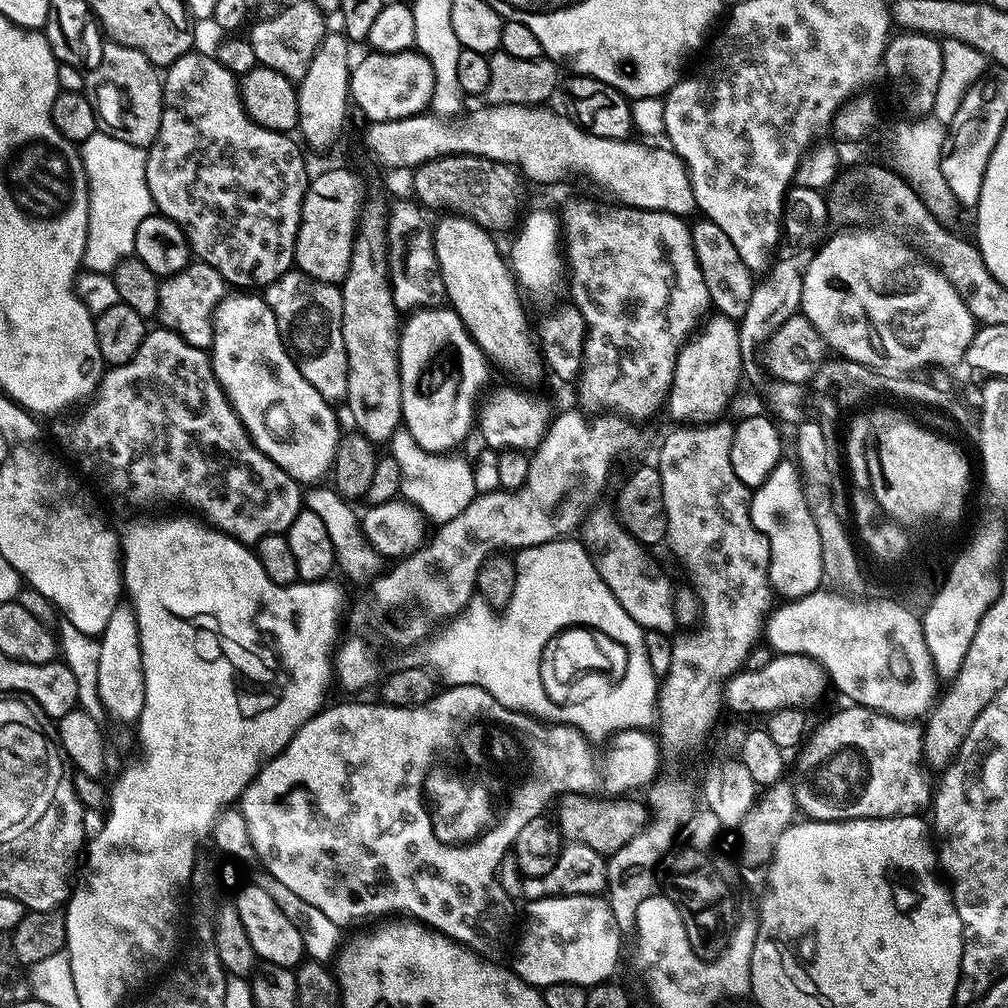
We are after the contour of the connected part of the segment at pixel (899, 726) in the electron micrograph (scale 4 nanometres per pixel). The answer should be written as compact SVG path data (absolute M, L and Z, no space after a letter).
M844 707L848 708L828 717L807 739L800 781L794 789L797 809L810 820L869 820L923 813L934 799L934 784L928 781L928 772L924 769L926 755L921 725L887 716L873 708Z

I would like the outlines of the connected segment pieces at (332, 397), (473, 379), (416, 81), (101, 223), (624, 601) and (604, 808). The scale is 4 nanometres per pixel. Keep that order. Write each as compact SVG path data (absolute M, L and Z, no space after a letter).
M293 270L282 274L268 288L263 289L264 301L274 310L274 318L278 322L280 337L284 339L284 347L298 366L302 378L322 394L329 402L343 401L348 395L348 359L346 358L346 342L342 342L342 294L335 284L318 282L306 273Z
M437 306L434 308L422 308L411 313L412 316L403 321L400 329L400 394L402 396L402 424L408 433L413 436L414 442L421 447L421 450L432 453L451 453L454 448L458 447L460 443L468 436L468 431L473 431L474 417L477 415L478 408L476 399L480 396L480 391L488 384L488 367L490 361L484 355L484 351L475 344L472 340L472 335L464 329L464 323L458 318L458 314L452 311L448 306Z
M369 51L352 68L352 80L348 83L350 100L360 107L365 121L377 124L421 115L429 107L434 88L434 72L427 58L420 52Z
M103 130L86 138L79 149L90 198L83 267L89 272L110 274L135 253L138 226L154 212L150 186L146 186L148 154L145 149L130 146L130 142L122 142L122 138L114 138Z
M589 515L584 521L582 543L592 557L602 582L610 586L610 594L618 598L622 610L626 610L626 614L630 614L640 628L650 632L675 633L678 625L674 618L674 584L660 573L659 568L646 556L645 545L636 541L615 515L596 515Z
M575 792L560 798L554 808L554 819L560 826L560 832L565 841L577 840L586 846L598 850L606 858L612 856L630 838L634 838L638 833L647 827L650 821L650 809L643 799L636 798L612 798L616 800L602 800L599 795Z

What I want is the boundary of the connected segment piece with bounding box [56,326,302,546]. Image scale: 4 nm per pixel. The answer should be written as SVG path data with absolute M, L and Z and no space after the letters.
M156 326L153 332L151 329L145 335L142 346L138 346L138 354L134 354L134 358L130 362L109 367L100 380L100 386L94 393L94 399L88 406L88 410L73 424L58 429L56 436L64 443L65 450L76 459L77 465L75 464L75 467L77 469L80 467L79 471L85 477L87 477L86 475L93 476L108 492L117 492L118 495L125 496L128 500L184 499L186 503L197 508L194 510L213 528L228 536L233 536L238 542L249 546L255 546L262 538L266 538L270 534L287 533L290 522L294 522L294 518L302 511L301 485L297 484L294 478L290 478L290 474L286 474L286 470L282 470L282 466L278 466L273 460L266 458L266 454L262 454L262 450L258 450L258 446L254 446L254 442L248 436L248 431L242 426L238 414L224 393L223 386L220 385L214 374L211 355L198 346L190 346L190 342L186 342L169 328Z

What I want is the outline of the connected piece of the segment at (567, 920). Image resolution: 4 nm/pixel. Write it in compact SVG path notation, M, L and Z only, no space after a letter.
M603 895L545 896L543 900L527 901L526 907L528 921L515 945L514 971L527 984L543 990L555 984L591 986L615 977L622 933Z

